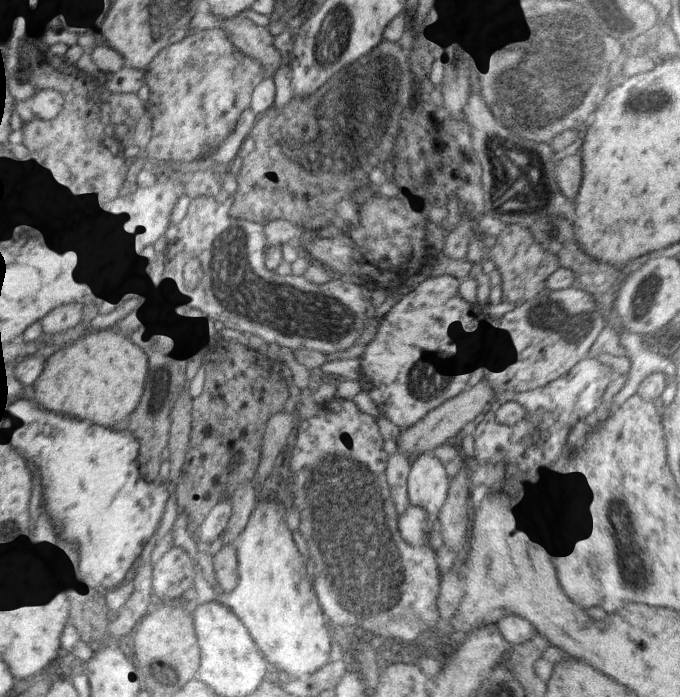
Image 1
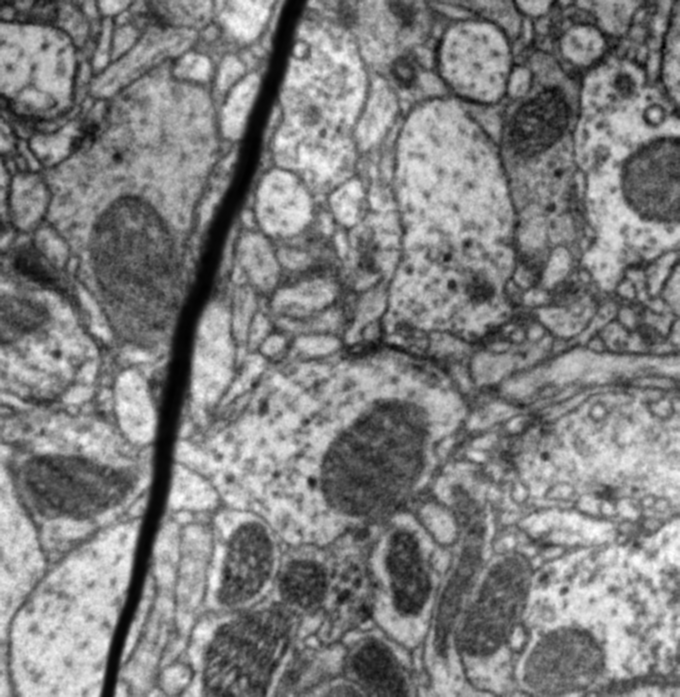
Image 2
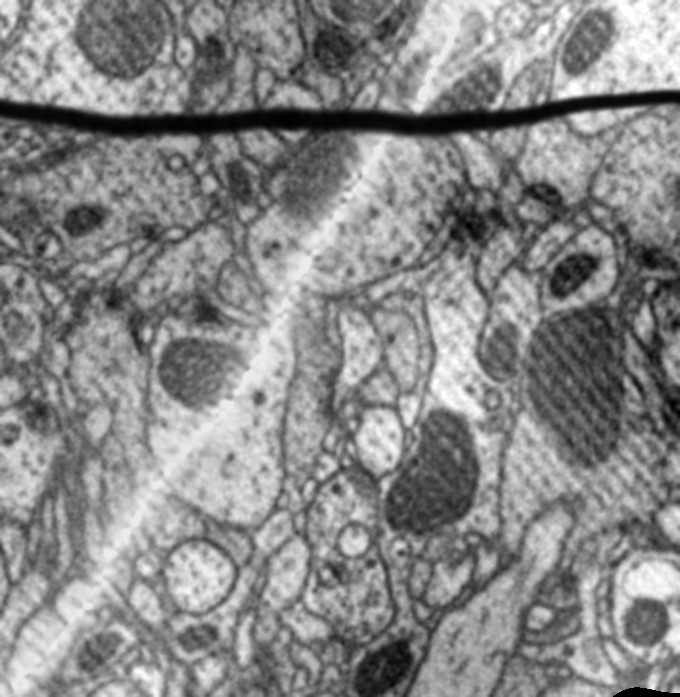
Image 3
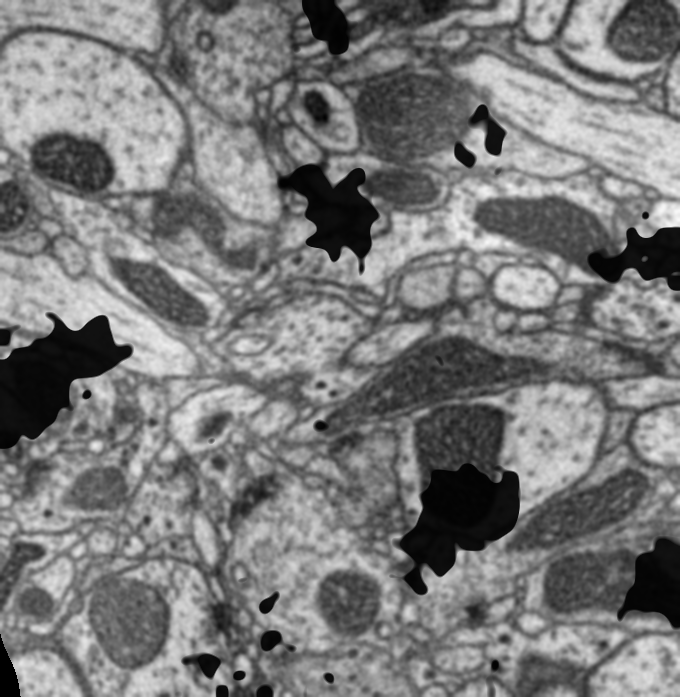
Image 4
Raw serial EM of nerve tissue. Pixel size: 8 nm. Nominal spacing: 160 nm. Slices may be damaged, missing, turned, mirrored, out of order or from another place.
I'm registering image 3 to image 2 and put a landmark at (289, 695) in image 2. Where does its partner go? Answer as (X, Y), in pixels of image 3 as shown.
(408, 8)

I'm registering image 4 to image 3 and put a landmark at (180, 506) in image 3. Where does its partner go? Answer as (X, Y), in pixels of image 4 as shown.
(612, 463)

